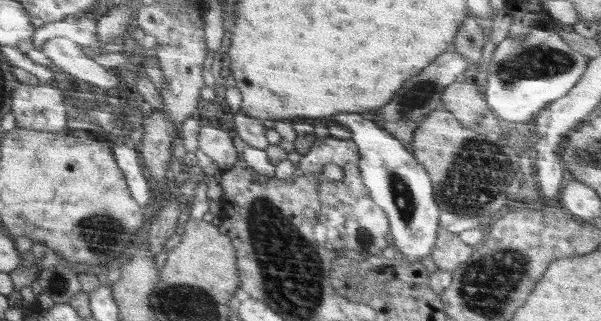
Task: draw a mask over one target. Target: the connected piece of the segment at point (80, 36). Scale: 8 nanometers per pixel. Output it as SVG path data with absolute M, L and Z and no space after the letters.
M80 17L80 19L64 19L49 24L44 24L34 30L32 43L41 49L45 41L53 37L65 37L82 46L88 53L108 54L125 51L121 41L100 45L96 35L97 19Z

